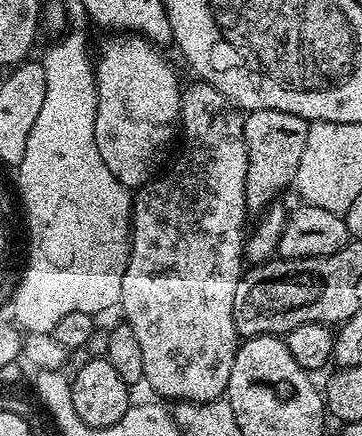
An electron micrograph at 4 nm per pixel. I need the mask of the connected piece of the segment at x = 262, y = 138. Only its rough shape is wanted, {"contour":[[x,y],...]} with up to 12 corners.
{"contour":[[245,116],[245,206],[260,214],[297,179],[310,121]]}

